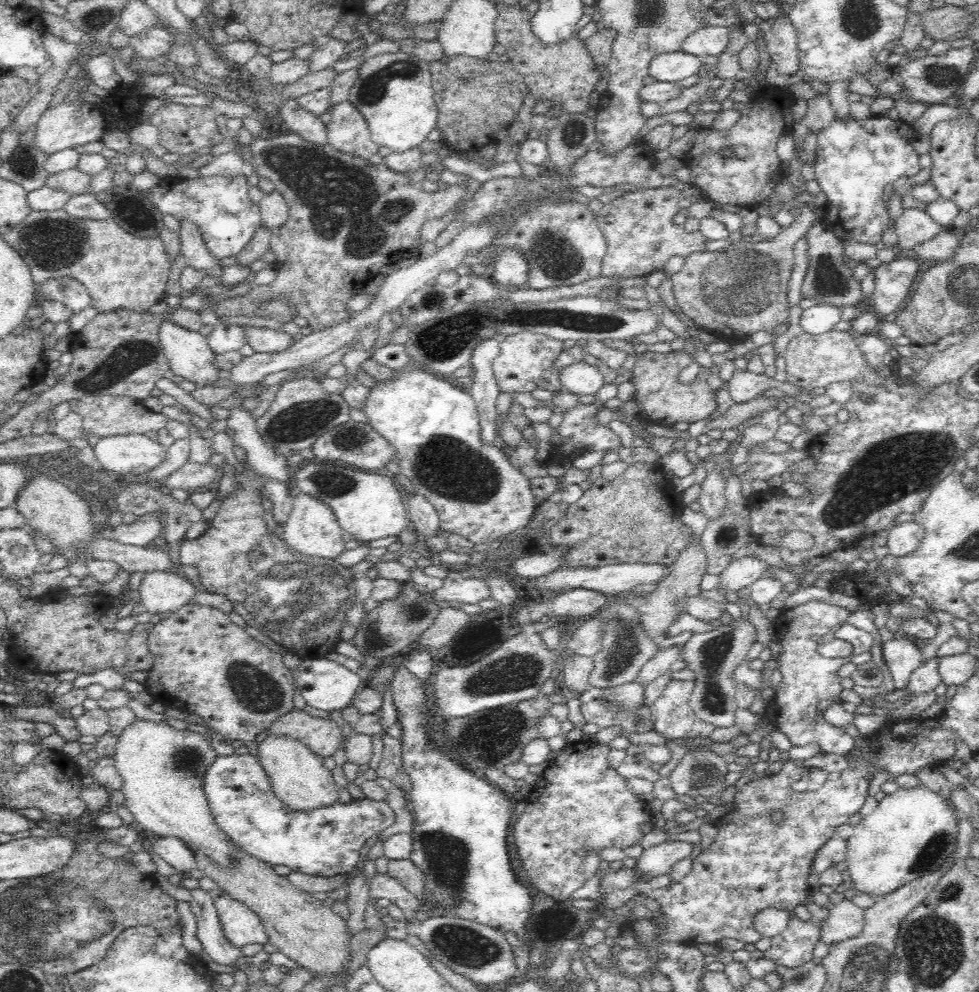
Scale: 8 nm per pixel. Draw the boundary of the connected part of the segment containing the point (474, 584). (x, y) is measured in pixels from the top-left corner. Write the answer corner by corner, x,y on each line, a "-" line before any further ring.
449,571
433,597
435,600
456,600
459,604
478,604
493,596
490,587
477,574
466,579
459,572

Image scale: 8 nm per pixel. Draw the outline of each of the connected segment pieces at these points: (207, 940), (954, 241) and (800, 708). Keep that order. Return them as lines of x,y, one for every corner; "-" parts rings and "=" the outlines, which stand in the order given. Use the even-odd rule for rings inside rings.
192,889
190,908
197,921
197,936
202,942
203,950
222,966
240,968
238,959
244,954
243,950
233,947
220,926
217,911
212,897
204,889
=
945,229
929,242
915,246
911,255
917,260
931,260
937,264
952,258
959,246
960,238
951,229
=
811,600
784,610
775,623
775,637
782,643
782,656
777,661
783,678
780,687
775,689
774,702
766,708
765,718
776,730
783,732
794,746
818,742
823,752
839,756
848,755
854,749
852,736
817,714
821,700
831,700
843,691
839,671
853,659
851,654
837,658
824,657
818,651
818,642
848,624
851,614
849,608
835,602

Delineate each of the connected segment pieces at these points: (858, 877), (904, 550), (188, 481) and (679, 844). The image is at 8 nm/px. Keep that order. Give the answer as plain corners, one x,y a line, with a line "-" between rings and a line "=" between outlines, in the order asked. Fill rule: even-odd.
924,785
901,788
894,794
886,795
873,814
862,819
854,827
853,835
846,840
845,861
856,895
868,894
868,897
878,899
898,890
907,882
938,870
957,845
958,830
959,825
956,824
950,803
=
908,520
894,525
887,536
889,554
900,558
916,550
922,539
926,538
926,529
915,520
=
188,461
180,470
174,472
160,483
156,484
160,491
172,494
176,488
182,490
198,489
211,482
219,480
220,471
212,465
196,464
=
668,840
643,850
635,871
645,880
668,874
680,861
688,860
696,844
682,840

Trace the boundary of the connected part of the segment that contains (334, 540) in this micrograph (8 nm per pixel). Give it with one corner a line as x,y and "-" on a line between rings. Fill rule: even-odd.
300,493
293,499
293,507
284,527
285,542
305,556
334,559
338,554
342,554
345,543
334,511
319,498
309,494

